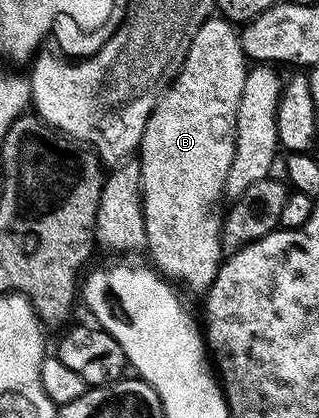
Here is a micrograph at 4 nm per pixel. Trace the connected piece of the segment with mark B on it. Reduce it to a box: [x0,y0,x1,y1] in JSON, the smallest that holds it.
[137,16,249,292]

